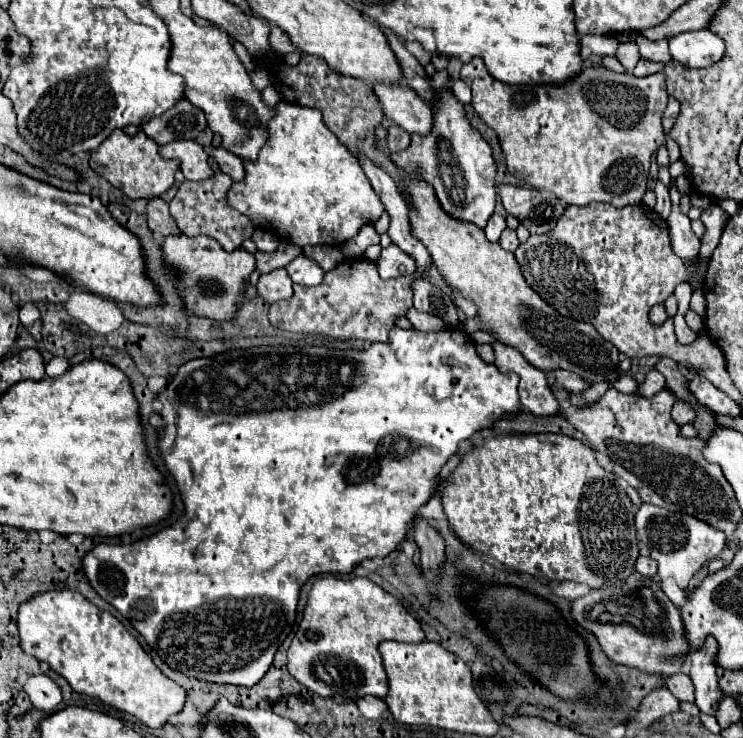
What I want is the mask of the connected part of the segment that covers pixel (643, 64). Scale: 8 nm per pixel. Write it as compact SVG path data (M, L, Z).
M641 58L633 70L635 76L649 76L649 74L655 74L655 72L661 72L665 68L665 64L659 64L659 62L651 62L647 58Z

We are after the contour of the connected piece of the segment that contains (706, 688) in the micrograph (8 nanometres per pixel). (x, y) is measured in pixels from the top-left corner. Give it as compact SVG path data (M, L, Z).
M705 640L705 648L697 650L691 656L691 666L689 666L689 678L693 680L695 686L695 704L703 714L715 716L717 704L723 698L723 692L719 690L717 684L717 666L713 664L713 652L717 652L715 640Z

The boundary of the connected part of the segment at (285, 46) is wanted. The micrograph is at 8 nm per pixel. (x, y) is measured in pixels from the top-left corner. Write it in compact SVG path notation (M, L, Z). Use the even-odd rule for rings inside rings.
M273 26L273 28L271 28L271 36L269 36L269 42L271 42L271 48L273 48L275 52L281 52L281 54L299 52L299 50L297 50L297 48L291 44L289 36L287 36L285 32L281 32L281 28L277 28L277 26Z

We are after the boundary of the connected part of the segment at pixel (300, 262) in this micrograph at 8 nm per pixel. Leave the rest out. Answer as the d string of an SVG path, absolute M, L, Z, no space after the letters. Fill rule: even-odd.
M303 254L293 258L289 262L289 266L285 266L285 270L289 272L289 276L295 284L303 284L303 286L315 286L325 276L325 272L319 268L319 264Z

